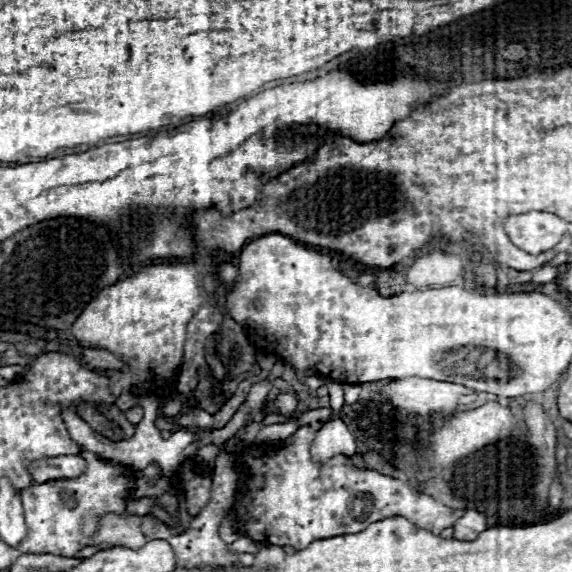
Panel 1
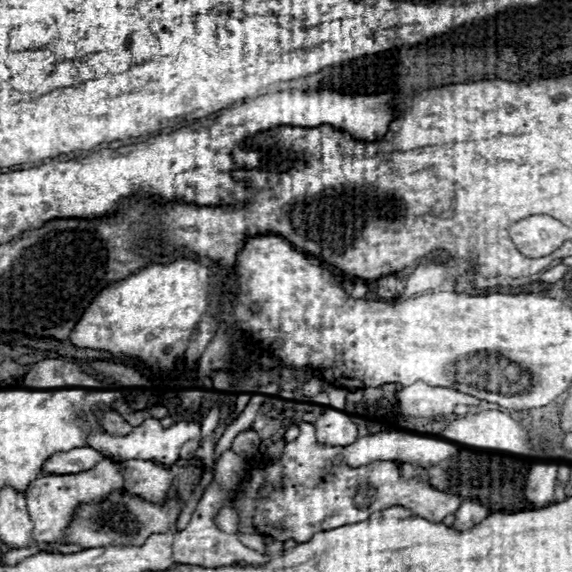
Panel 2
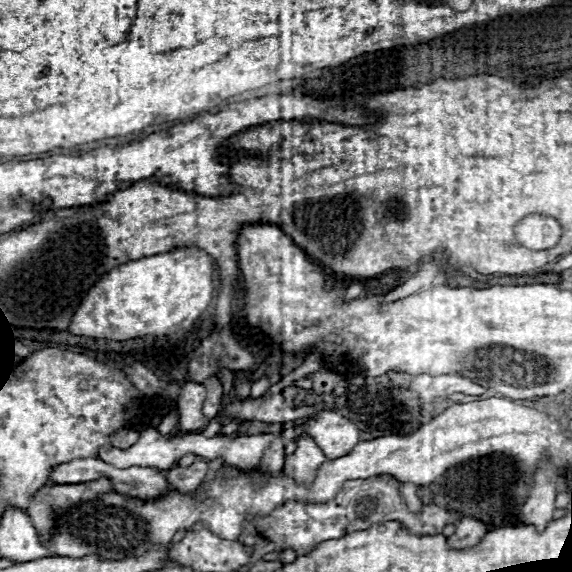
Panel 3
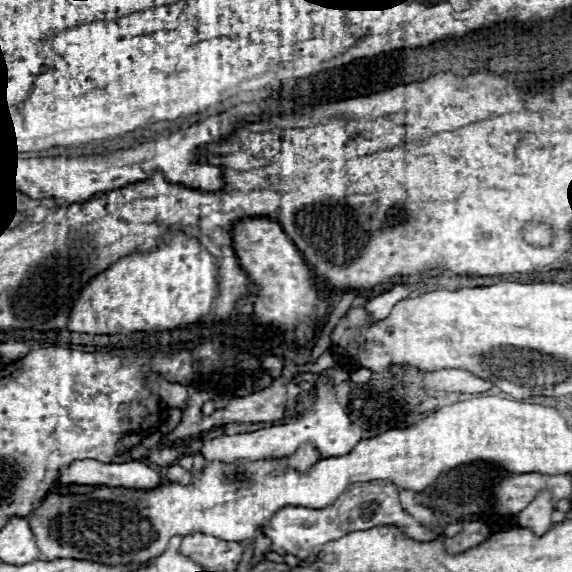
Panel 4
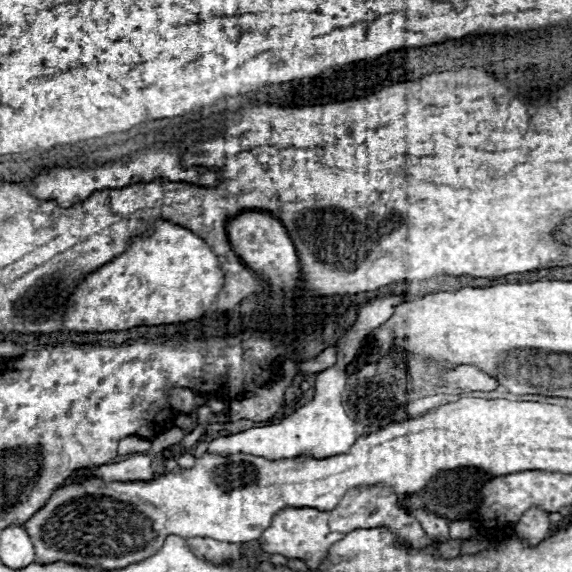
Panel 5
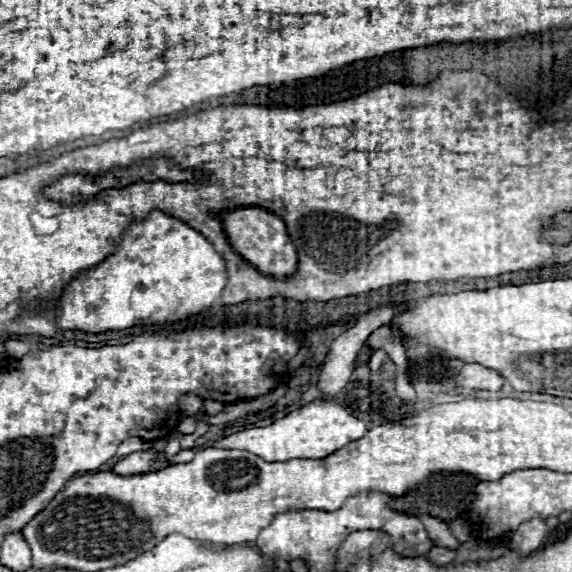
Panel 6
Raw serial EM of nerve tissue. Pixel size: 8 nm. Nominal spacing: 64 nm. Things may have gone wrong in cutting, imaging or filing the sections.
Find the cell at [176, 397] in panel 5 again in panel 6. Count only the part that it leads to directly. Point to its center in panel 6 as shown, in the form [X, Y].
[190, 405]

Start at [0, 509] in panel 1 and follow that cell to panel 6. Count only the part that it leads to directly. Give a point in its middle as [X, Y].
[16, 554]

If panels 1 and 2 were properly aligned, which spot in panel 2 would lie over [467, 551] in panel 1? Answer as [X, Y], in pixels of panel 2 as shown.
[468, 539]

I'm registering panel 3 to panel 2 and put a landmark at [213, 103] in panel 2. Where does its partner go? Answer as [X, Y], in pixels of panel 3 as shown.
[213, 100]

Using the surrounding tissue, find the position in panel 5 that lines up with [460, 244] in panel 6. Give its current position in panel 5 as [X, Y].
[460, 244]

